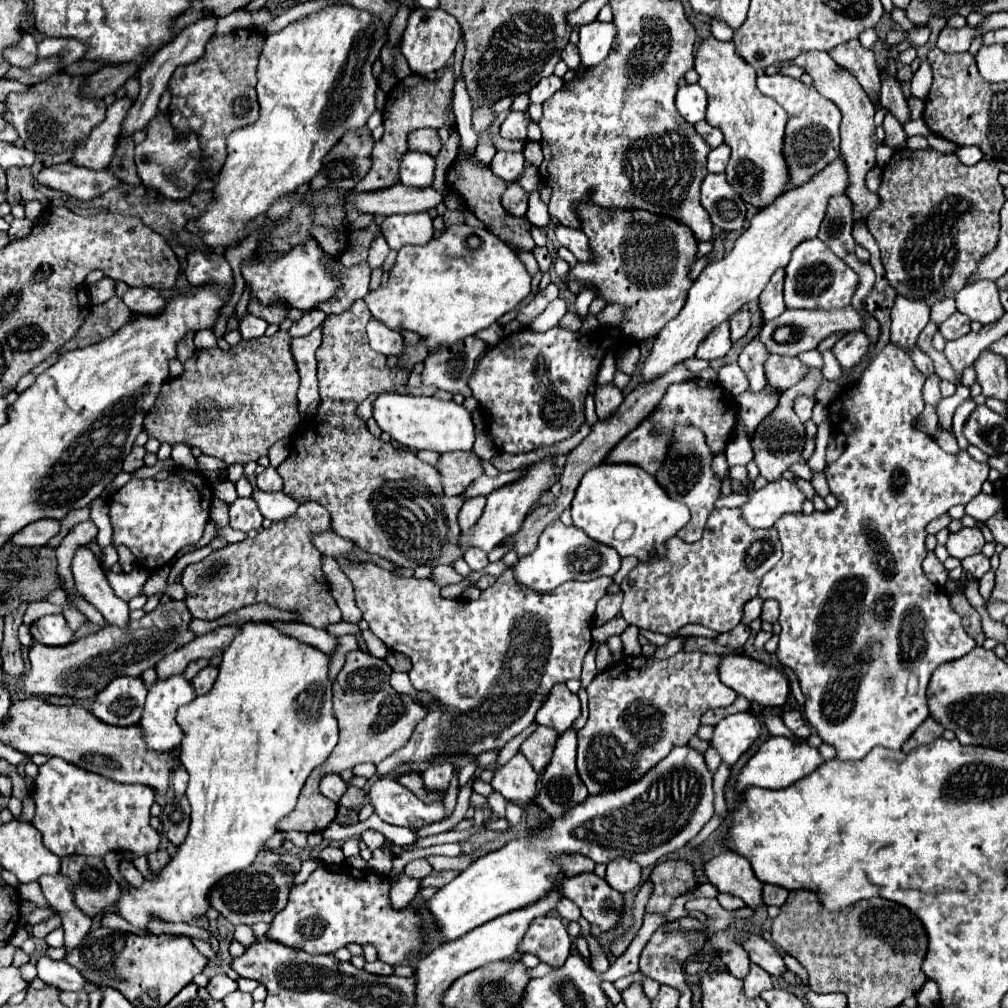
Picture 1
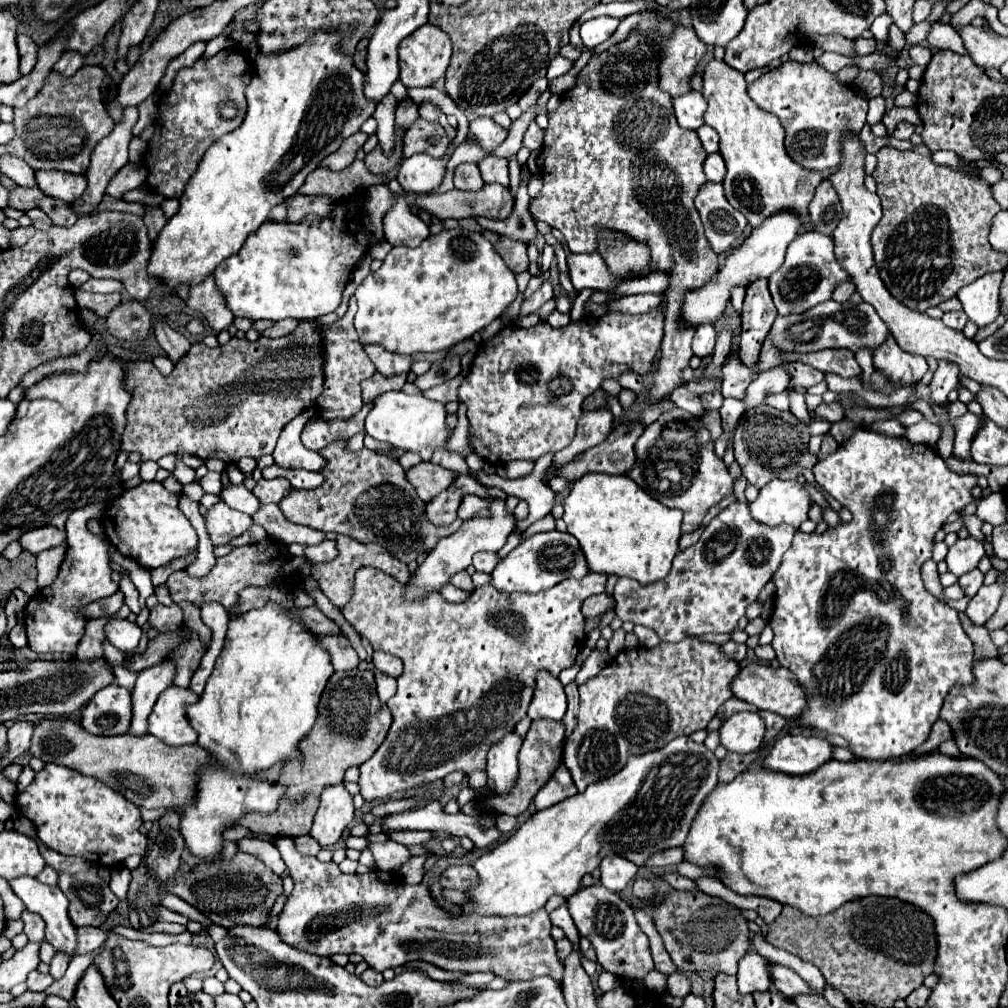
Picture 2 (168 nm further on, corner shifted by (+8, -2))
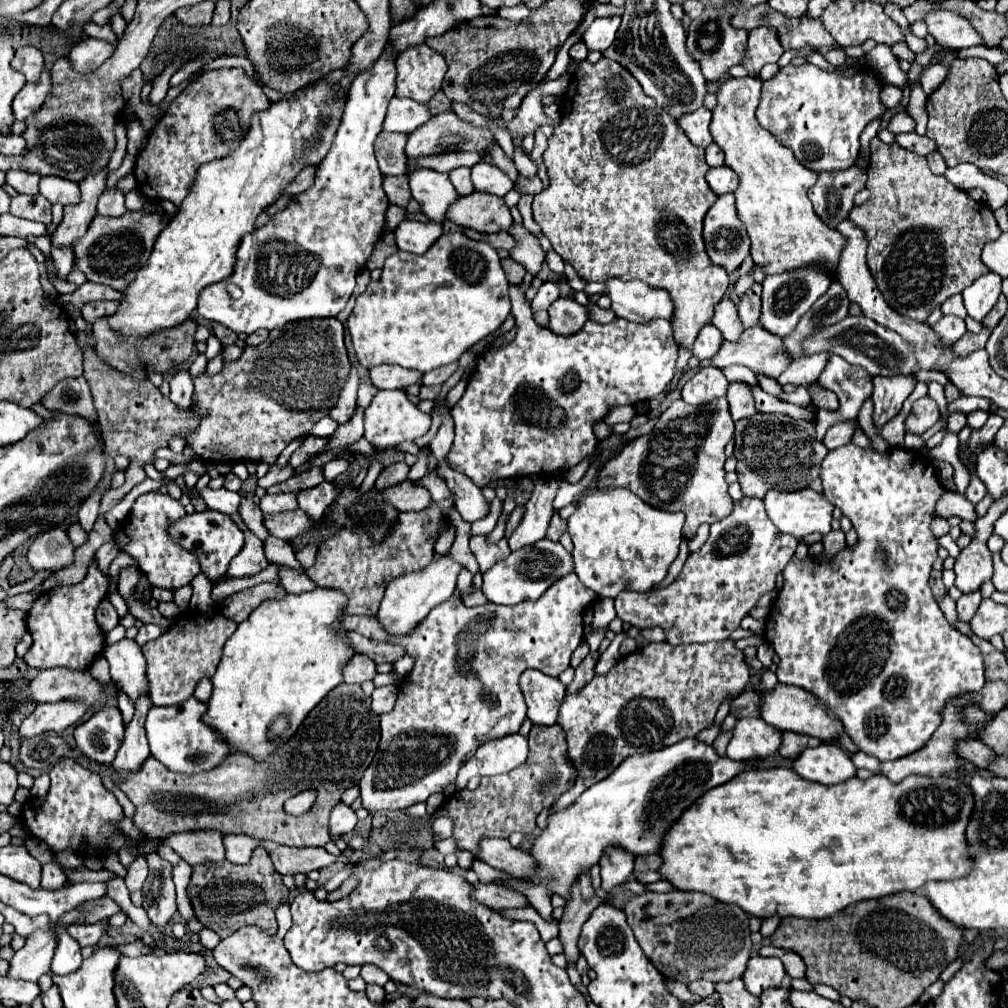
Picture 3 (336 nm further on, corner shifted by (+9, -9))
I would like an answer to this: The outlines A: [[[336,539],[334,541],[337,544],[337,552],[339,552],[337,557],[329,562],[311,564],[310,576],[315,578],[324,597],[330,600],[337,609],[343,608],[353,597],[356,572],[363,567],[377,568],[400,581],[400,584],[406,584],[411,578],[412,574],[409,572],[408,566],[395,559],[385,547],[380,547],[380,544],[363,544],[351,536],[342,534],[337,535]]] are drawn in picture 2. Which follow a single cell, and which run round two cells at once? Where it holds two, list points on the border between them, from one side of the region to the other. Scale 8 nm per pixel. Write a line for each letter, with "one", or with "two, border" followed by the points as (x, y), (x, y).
A: one

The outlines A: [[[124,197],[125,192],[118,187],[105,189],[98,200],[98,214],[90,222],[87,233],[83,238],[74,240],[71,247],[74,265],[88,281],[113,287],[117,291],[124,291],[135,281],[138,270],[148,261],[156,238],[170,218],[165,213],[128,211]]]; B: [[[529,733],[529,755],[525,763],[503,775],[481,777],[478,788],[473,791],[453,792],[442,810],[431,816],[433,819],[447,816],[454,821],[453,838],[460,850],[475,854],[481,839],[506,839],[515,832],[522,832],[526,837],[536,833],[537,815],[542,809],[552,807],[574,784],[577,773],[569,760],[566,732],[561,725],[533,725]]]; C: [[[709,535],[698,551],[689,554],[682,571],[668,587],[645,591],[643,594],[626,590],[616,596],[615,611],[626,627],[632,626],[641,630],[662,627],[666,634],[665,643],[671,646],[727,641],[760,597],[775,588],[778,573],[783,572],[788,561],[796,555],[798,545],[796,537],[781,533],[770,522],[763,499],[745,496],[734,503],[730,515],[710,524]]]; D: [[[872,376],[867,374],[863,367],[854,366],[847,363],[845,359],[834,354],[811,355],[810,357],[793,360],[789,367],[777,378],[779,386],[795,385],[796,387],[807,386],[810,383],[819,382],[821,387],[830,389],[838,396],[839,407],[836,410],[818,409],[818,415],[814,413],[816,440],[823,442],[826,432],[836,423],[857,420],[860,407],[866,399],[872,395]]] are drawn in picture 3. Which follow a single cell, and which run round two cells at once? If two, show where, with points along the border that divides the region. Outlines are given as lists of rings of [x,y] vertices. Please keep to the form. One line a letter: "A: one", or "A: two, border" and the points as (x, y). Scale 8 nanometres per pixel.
A: two, border (127, 211), (118, 216), (98, 214)
B: one
C: one
D: two, border (831, 354), (818, 375), (817, 381)

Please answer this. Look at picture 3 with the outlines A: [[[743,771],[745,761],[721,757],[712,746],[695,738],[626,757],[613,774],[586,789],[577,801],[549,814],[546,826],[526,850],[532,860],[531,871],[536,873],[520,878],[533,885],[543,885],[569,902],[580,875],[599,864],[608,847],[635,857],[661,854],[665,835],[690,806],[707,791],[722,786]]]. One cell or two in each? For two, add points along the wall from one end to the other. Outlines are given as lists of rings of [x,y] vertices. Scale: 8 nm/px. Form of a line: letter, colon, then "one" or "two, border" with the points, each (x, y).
A: one

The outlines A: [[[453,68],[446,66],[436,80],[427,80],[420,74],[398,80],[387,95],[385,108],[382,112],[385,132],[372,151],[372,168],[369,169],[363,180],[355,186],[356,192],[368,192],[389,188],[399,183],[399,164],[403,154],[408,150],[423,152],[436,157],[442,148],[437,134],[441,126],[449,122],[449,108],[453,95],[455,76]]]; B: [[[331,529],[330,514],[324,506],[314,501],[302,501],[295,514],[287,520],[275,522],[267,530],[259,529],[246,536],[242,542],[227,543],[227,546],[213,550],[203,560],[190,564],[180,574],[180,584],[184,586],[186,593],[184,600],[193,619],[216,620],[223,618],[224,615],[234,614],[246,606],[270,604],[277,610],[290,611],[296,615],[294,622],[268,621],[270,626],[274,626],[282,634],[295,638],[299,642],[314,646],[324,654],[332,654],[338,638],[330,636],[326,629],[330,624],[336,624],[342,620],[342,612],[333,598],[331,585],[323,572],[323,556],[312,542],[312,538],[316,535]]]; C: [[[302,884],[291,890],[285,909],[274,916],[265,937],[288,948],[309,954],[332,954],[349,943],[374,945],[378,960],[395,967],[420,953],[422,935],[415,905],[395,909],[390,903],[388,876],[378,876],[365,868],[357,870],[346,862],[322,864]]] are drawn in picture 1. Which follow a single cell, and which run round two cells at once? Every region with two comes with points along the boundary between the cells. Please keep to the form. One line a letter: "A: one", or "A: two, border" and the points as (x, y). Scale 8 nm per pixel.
A: two, border (437, 130), (433, 127), (421, 127), (412, 130), (407, 137), (408, 149)
B: two, border (295, 621), (310, 625), (325, 629)
C: one

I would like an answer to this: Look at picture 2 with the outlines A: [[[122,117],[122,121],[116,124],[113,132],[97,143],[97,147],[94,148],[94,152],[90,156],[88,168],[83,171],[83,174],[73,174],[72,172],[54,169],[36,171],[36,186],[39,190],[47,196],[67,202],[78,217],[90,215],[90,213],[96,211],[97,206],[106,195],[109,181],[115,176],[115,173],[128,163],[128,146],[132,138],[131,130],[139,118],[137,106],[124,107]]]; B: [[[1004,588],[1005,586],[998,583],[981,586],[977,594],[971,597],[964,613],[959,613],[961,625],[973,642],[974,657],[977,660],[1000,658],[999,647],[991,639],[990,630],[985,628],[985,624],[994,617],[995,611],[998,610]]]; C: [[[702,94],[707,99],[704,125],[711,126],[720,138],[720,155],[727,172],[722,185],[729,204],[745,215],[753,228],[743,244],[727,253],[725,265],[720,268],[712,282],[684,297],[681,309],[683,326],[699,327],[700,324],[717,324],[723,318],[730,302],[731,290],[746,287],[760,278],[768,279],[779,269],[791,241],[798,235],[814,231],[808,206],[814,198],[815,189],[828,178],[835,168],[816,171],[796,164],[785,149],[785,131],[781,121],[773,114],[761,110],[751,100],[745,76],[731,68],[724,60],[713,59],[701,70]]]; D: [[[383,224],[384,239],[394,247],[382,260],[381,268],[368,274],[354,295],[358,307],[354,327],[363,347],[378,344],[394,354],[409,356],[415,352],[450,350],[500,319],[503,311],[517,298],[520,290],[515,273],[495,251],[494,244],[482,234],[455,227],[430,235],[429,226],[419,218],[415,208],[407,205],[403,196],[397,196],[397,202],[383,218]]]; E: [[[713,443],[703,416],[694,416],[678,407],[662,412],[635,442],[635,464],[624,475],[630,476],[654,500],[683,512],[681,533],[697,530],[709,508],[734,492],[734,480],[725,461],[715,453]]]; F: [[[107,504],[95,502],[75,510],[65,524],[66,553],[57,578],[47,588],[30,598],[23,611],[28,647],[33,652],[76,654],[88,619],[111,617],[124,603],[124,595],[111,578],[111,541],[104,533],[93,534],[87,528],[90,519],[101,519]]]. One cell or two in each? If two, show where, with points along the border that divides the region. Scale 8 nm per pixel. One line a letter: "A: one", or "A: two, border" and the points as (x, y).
A: two, border (82, 174), (86, 180), (86, 188), (83, 194), (70, 205)
B: two, border (963, 613), (973, 622), (984, 625)
C: two, border (753, 229), (770, 215), (787, 210), (792, 211), (802, 223), (798, 234)
D: two, border (430, 235), (415, 247), (408, 247), (406, 245), (396, 245), (394, 247)
E: one
F: two, border (118, 589), (105, 597), (100, 597), (89, 603), (83, 609), (83, 613), (88, 618)

